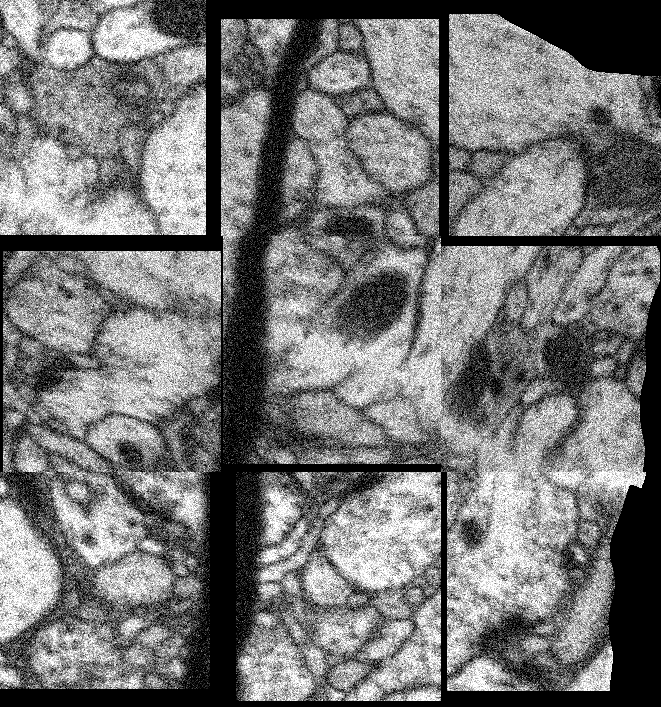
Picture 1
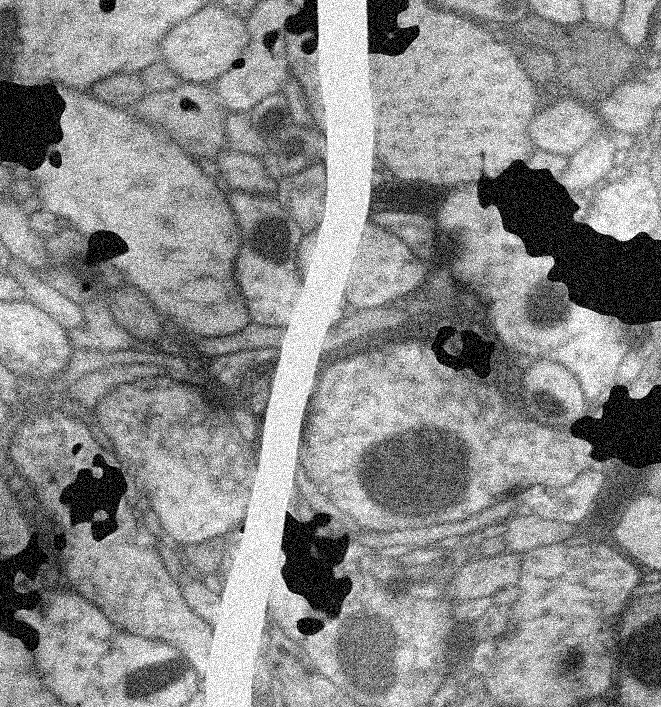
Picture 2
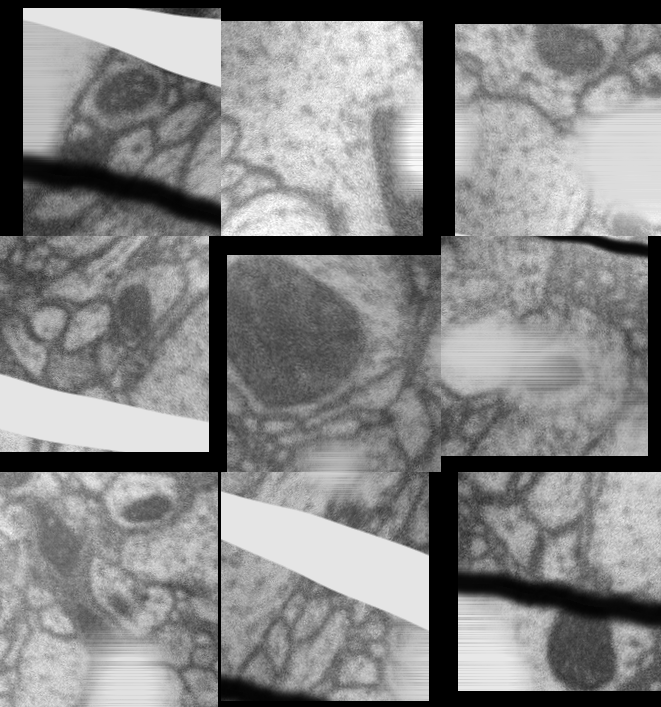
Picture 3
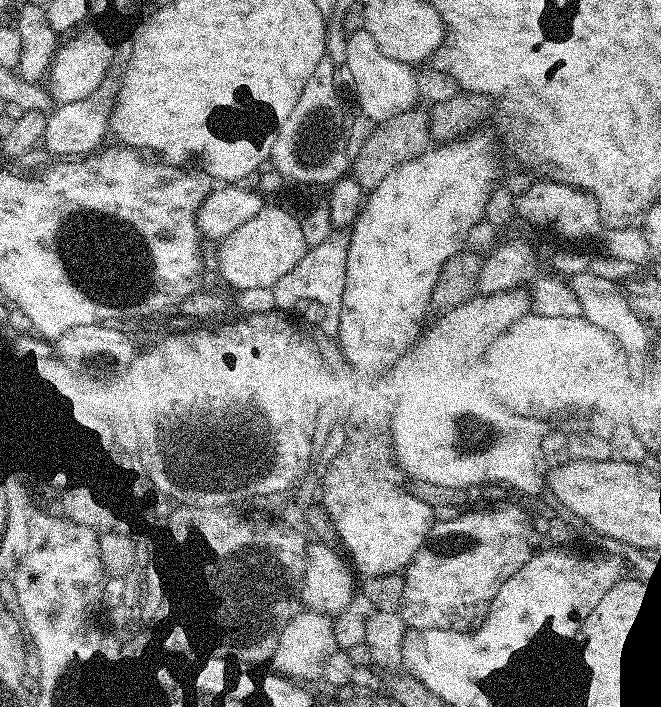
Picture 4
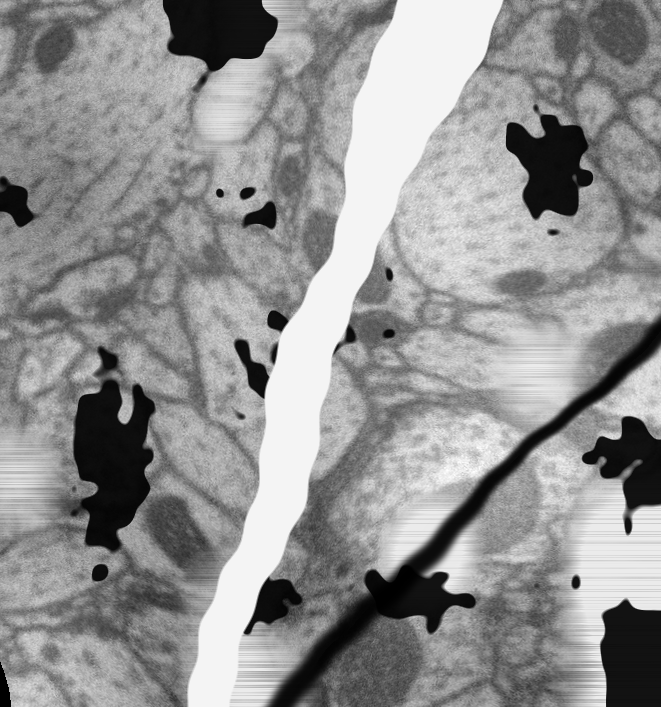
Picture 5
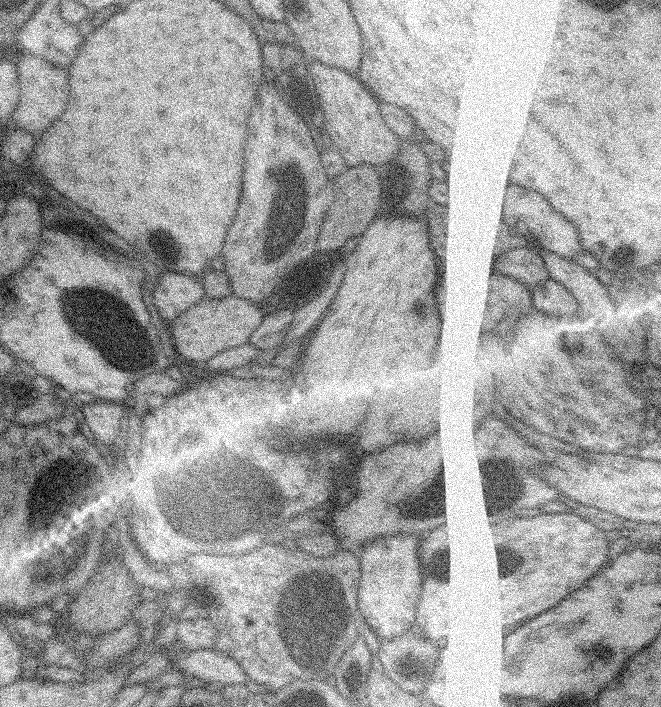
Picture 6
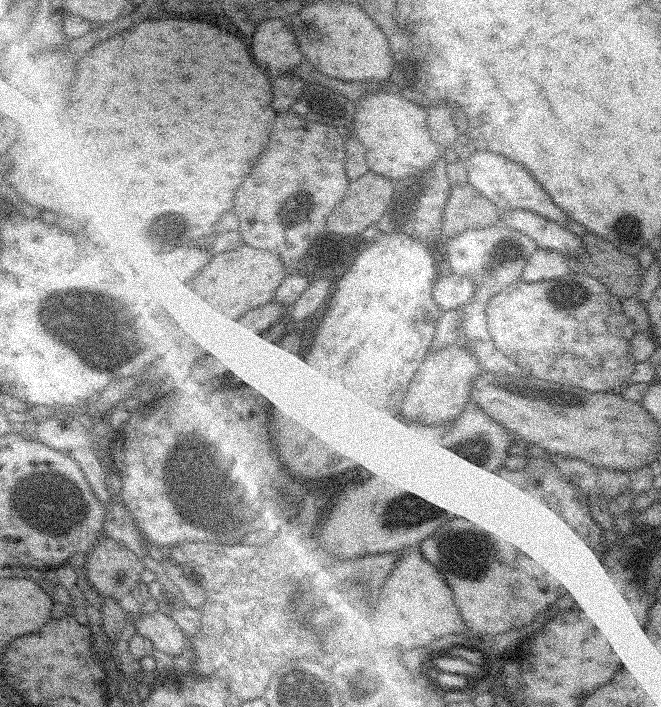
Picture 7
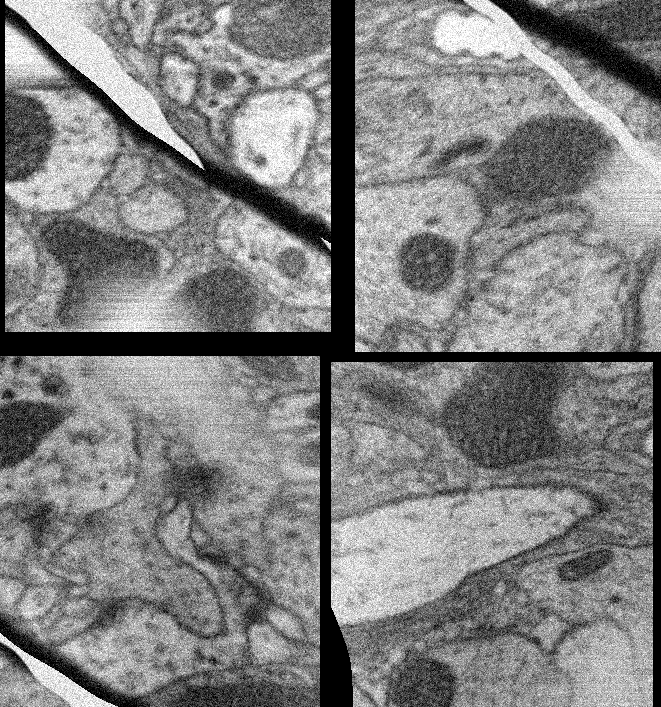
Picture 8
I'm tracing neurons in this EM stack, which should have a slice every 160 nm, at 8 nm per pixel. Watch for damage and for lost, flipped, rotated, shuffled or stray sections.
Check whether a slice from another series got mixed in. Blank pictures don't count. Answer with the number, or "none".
8

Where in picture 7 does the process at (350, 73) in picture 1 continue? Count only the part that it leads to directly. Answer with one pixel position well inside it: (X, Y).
(274, 46)

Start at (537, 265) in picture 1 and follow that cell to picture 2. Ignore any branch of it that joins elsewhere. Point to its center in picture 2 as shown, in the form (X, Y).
(7, 216)

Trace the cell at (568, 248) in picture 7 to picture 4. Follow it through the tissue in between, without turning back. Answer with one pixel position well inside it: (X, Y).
(604, 307)

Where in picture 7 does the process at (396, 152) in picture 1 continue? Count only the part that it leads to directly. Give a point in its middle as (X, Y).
(339, 40)

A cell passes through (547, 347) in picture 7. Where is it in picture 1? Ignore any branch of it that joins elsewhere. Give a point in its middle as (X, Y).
(535, 433)

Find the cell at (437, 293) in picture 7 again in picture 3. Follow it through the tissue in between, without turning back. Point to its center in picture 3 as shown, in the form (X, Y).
(315, 611)

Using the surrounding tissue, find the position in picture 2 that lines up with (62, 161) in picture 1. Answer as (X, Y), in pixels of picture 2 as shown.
(610, 106)

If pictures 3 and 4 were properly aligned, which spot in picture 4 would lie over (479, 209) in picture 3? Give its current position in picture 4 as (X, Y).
(234, 44)

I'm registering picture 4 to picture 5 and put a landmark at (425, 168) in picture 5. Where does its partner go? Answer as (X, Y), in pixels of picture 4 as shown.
(286, 40)

